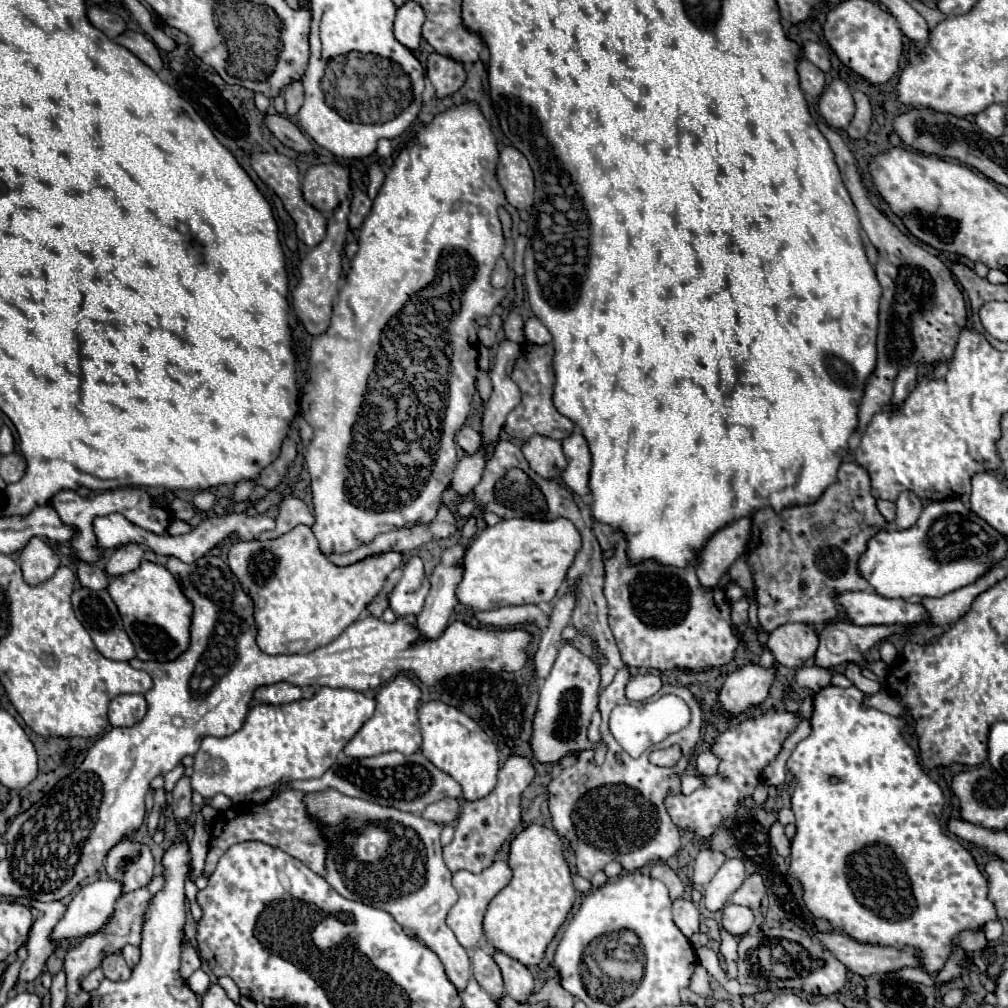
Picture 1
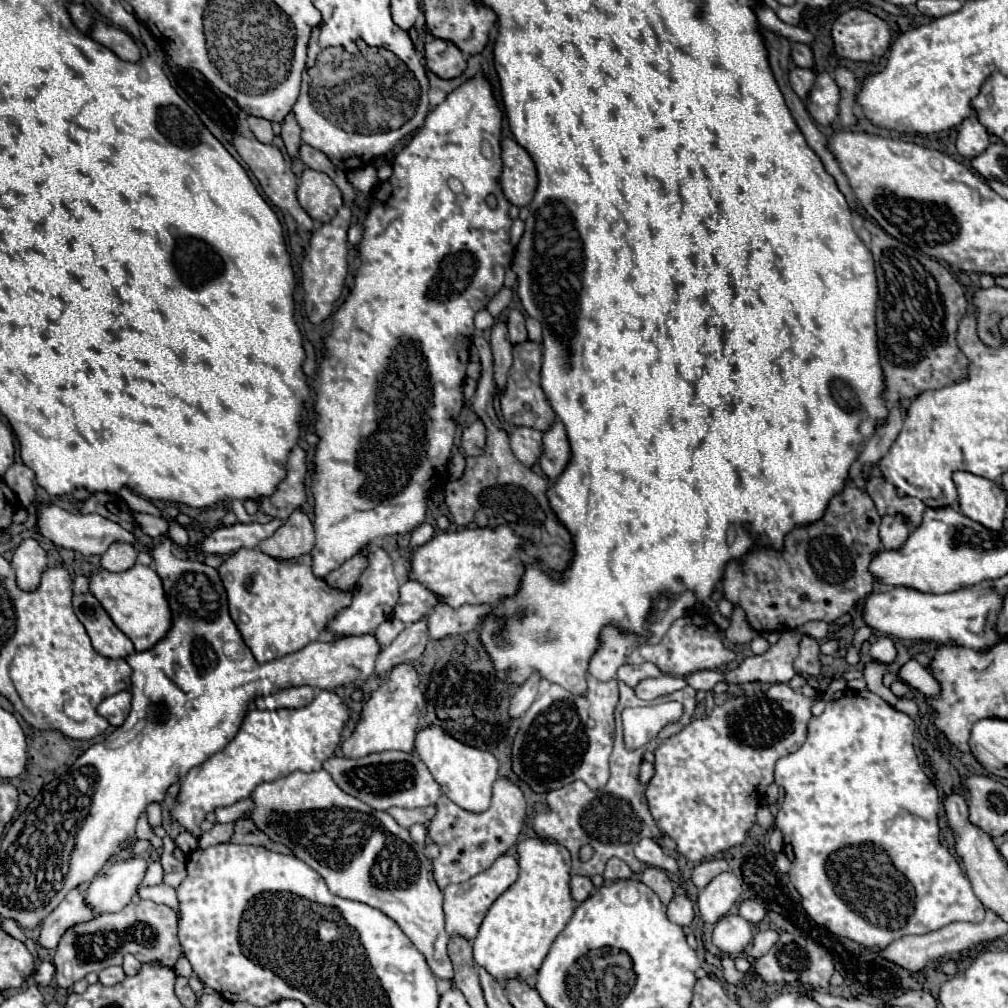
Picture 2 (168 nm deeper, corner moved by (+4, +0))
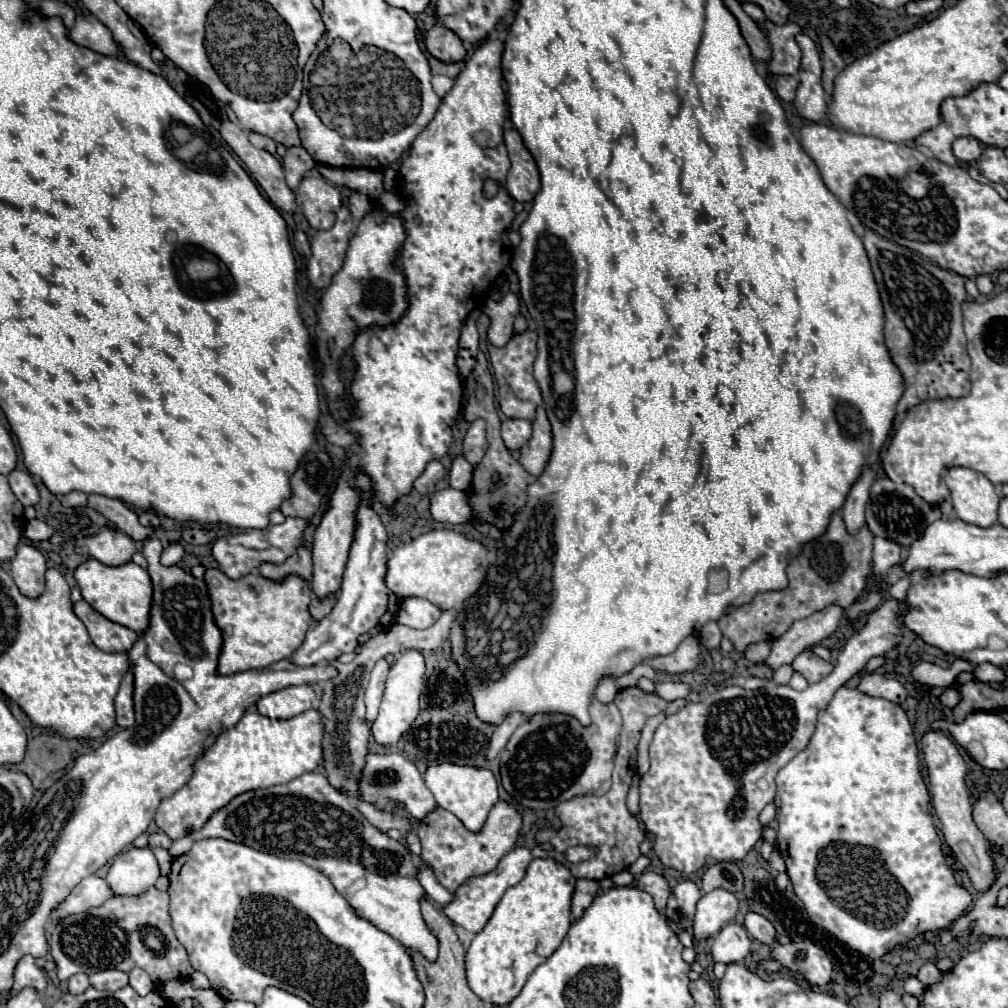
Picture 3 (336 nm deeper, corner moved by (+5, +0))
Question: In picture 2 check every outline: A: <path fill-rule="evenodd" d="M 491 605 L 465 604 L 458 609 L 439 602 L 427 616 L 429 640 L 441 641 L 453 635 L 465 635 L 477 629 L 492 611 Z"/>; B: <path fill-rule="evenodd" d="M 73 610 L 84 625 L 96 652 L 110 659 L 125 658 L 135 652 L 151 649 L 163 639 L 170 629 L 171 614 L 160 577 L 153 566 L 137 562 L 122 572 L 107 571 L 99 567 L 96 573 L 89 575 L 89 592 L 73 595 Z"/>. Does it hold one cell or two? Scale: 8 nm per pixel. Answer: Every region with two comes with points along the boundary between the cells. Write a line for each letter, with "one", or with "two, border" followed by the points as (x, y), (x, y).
A: one
B: two, border (88, 592), (99, 602), (111, 620), (129, 638), (135, 651)

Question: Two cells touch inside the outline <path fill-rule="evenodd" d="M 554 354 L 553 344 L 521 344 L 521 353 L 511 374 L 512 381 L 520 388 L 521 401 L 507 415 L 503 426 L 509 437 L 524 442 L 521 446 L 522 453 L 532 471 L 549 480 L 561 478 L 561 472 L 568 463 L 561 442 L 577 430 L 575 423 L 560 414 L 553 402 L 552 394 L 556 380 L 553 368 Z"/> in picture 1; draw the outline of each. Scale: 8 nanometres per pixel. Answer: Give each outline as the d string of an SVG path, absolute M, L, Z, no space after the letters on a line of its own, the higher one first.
M521 344L521 353L511 374L512 381L520 388L521 401L507 415L503 426L508 436L516 441L525 442L534 435L542 435L562 442L577 430L575 423L560 414L553 402L552 394L556 380L553 368L554 354L553 344Z
M534 435L521 446L528 465L539 477L549 480L561 478L568 460L562 449L562 443L555 439Z

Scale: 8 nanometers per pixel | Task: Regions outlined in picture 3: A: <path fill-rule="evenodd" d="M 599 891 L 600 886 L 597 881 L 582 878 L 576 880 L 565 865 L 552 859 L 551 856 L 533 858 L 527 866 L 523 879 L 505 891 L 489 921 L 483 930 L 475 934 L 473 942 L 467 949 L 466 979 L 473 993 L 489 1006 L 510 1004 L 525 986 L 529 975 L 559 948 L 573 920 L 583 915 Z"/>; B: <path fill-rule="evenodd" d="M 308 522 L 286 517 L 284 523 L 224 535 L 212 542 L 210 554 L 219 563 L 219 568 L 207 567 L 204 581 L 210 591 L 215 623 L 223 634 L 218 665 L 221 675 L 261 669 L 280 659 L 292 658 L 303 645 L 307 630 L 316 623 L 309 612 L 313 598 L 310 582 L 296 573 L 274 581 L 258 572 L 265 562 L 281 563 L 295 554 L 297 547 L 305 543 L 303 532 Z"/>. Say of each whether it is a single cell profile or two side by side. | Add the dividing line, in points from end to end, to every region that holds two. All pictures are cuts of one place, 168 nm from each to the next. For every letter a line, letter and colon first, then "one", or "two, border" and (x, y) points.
A: two, border (576, 880), (570, 897), (570, 912), (573, 919)
B: two, border (219, 568), (230, 578), (239, 578), (251, 571), (257, 572)

